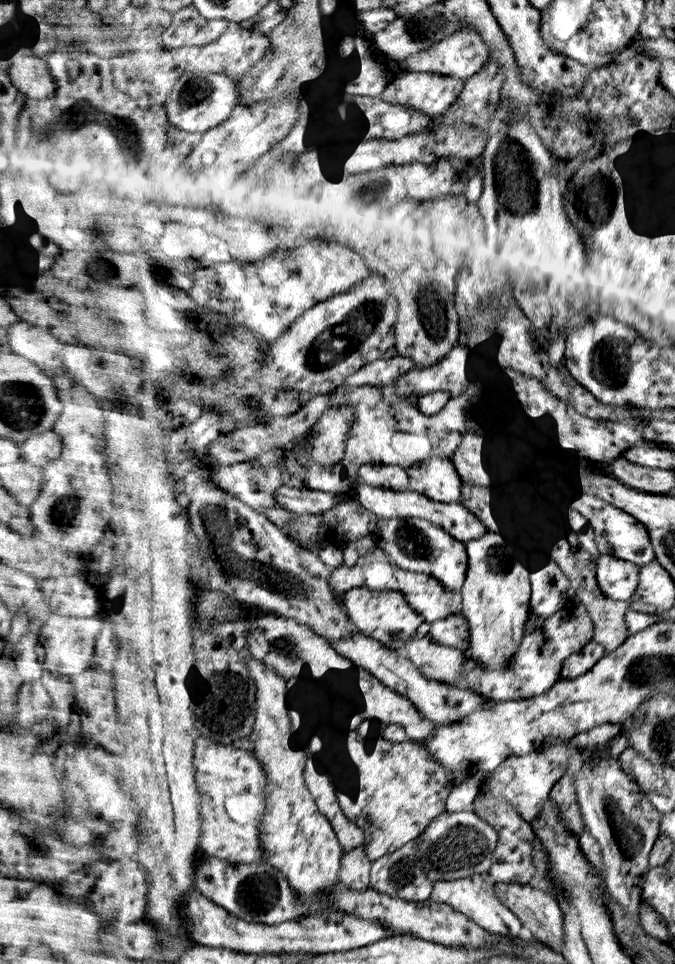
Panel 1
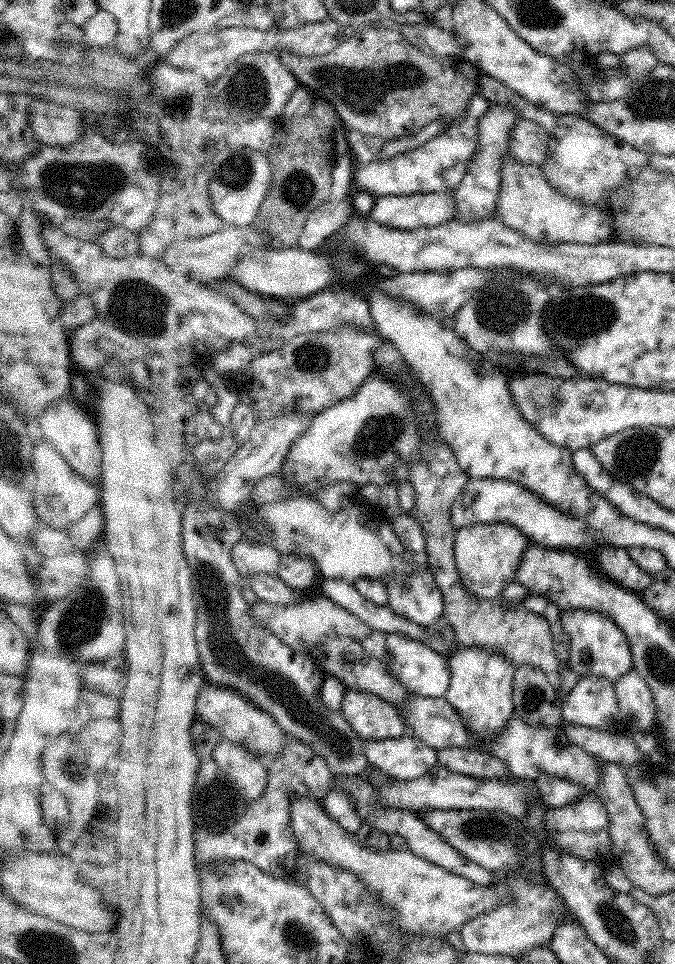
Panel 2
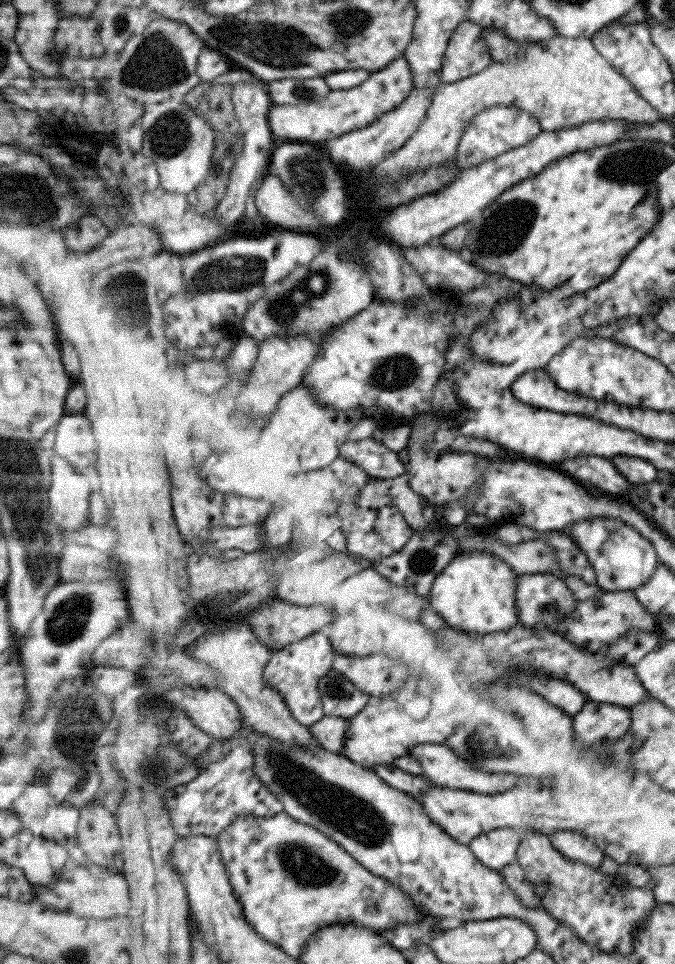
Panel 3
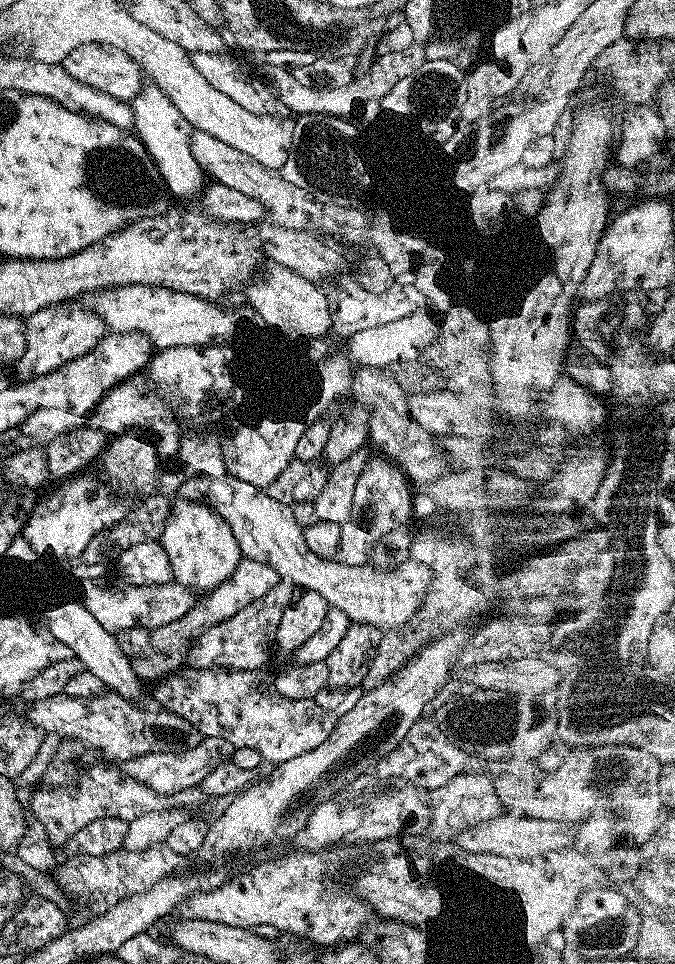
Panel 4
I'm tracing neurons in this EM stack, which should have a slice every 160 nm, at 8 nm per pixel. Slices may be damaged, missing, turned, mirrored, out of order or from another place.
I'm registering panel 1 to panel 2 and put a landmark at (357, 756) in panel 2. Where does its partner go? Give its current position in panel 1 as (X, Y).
(362, 645)

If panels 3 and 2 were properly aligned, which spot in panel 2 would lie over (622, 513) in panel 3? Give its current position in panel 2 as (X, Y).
(604, 598)

